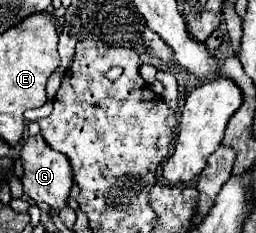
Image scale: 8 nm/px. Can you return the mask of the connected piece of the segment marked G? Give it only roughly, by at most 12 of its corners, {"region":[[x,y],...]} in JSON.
{"region":[[44,137],[20,151],[24,193],[66,207],[74,185],[68,159]]}

